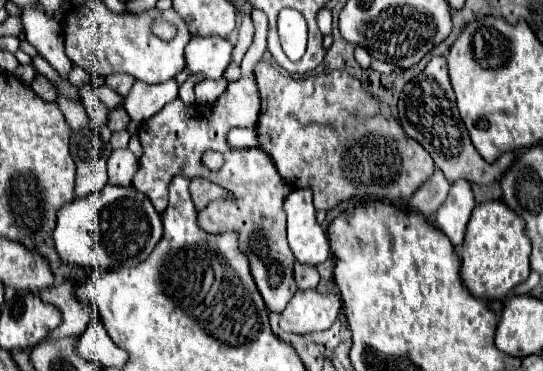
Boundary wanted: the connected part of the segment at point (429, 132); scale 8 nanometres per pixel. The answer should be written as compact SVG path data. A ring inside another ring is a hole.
M433 56L431 62L427 64L427 68L417 78L413 78L405 84L405 88L399 96L397 108L399 106L405 108L403 126L405 126L407 134L411 138L415 138L431 154L431 158L435 160L435 166L445 174L445 178L449 182L465 178L471 184L485 186L485 184L493 184L493 182L501 180L501 176L511 168L515 154L507 152L495 164L487 164L475 150L475 146L469 138L469 132L463 132L467 128L459 116L459 110L455 104L455 94L453 94L449 74L447 74L447 60L443 56Z

